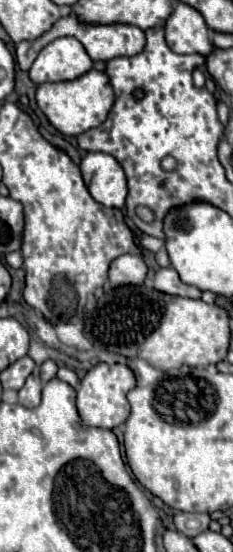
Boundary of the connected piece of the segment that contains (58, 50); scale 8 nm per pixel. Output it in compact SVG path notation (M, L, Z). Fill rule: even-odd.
M60 37L48 43L30 67L30 79L34 83L46 81L70 81L88 73L94 61L88 57L82 43L74 37Z

